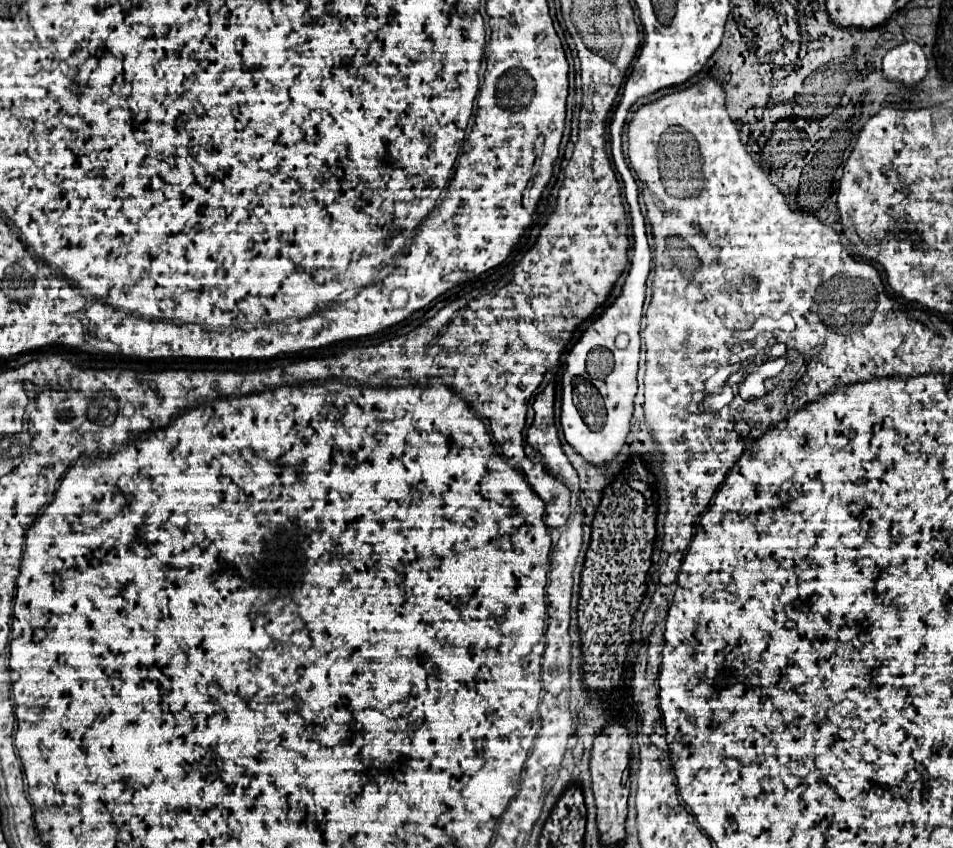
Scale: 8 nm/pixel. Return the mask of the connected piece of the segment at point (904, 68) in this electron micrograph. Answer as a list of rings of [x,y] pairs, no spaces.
[[[907,41],[887,51],[883,57],[883,73],[891,81],[899,83],[919,83],[927,73],[927,57],[921,49],[921,45]]]

